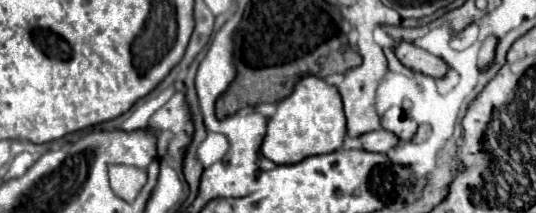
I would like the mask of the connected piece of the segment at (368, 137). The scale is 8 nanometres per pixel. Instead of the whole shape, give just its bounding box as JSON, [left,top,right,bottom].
[360,130,398,152]

